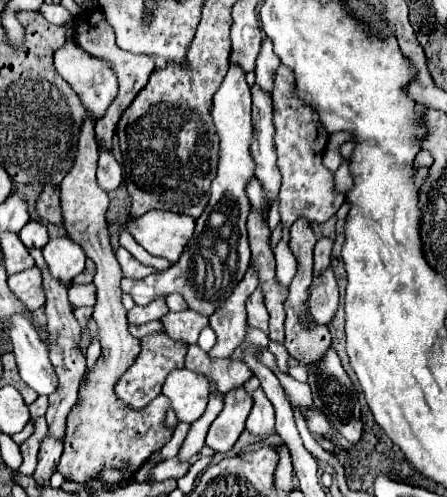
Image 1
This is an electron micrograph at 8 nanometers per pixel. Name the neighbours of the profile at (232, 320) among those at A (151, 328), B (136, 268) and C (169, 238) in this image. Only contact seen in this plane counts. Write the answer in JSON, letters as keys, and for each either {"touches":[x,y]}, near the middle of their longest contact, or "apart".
{"A":"apart","B":"apart","C":"apart"}

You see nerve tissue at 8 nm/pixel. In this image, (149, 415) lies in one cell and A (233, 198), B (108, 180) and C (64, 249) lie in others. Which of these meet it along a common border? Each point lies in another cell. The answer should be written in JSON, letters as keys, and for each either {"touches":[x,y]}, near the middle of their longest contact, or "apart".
{"A":{"touches":[120,285]},"B":{"touches":[96,172]},"C":{"touches":[78,244]}}

